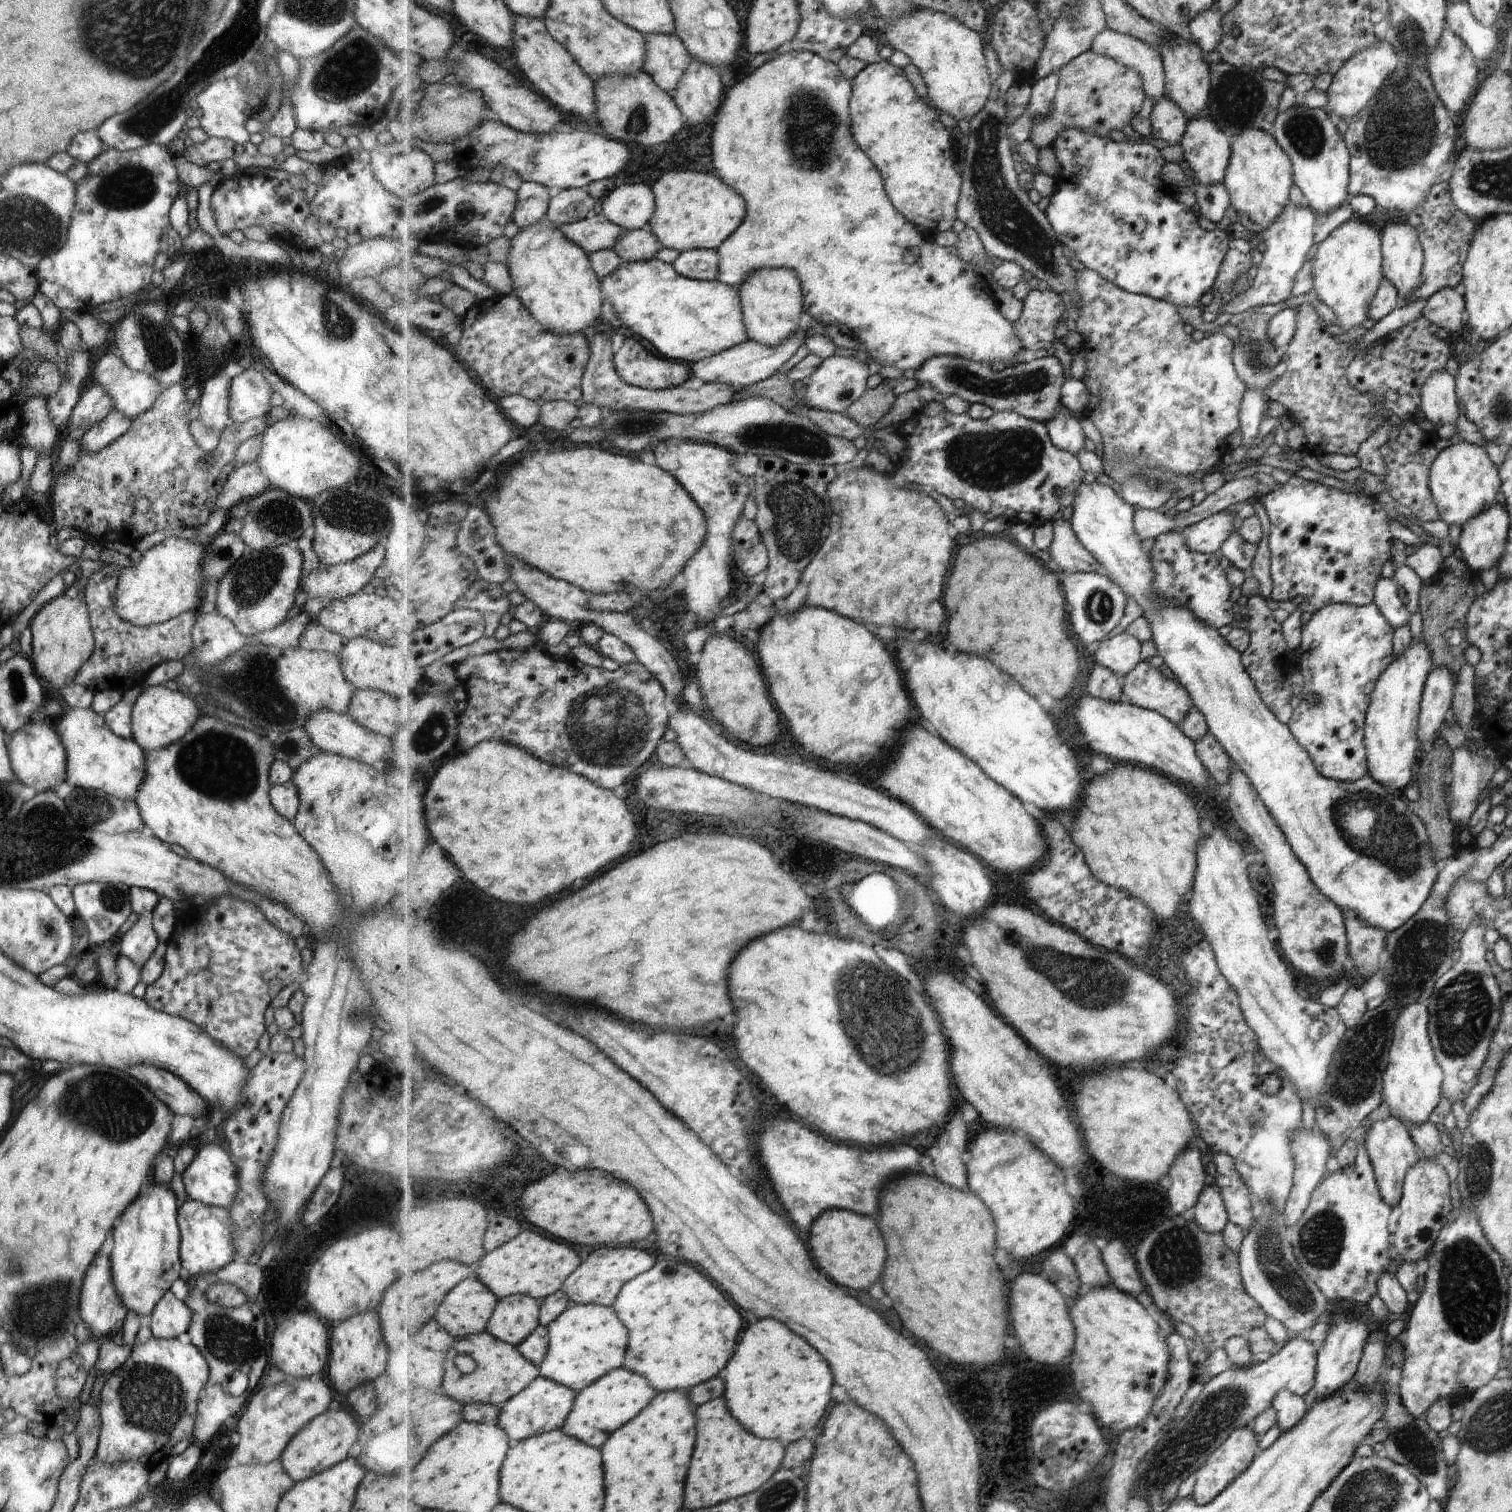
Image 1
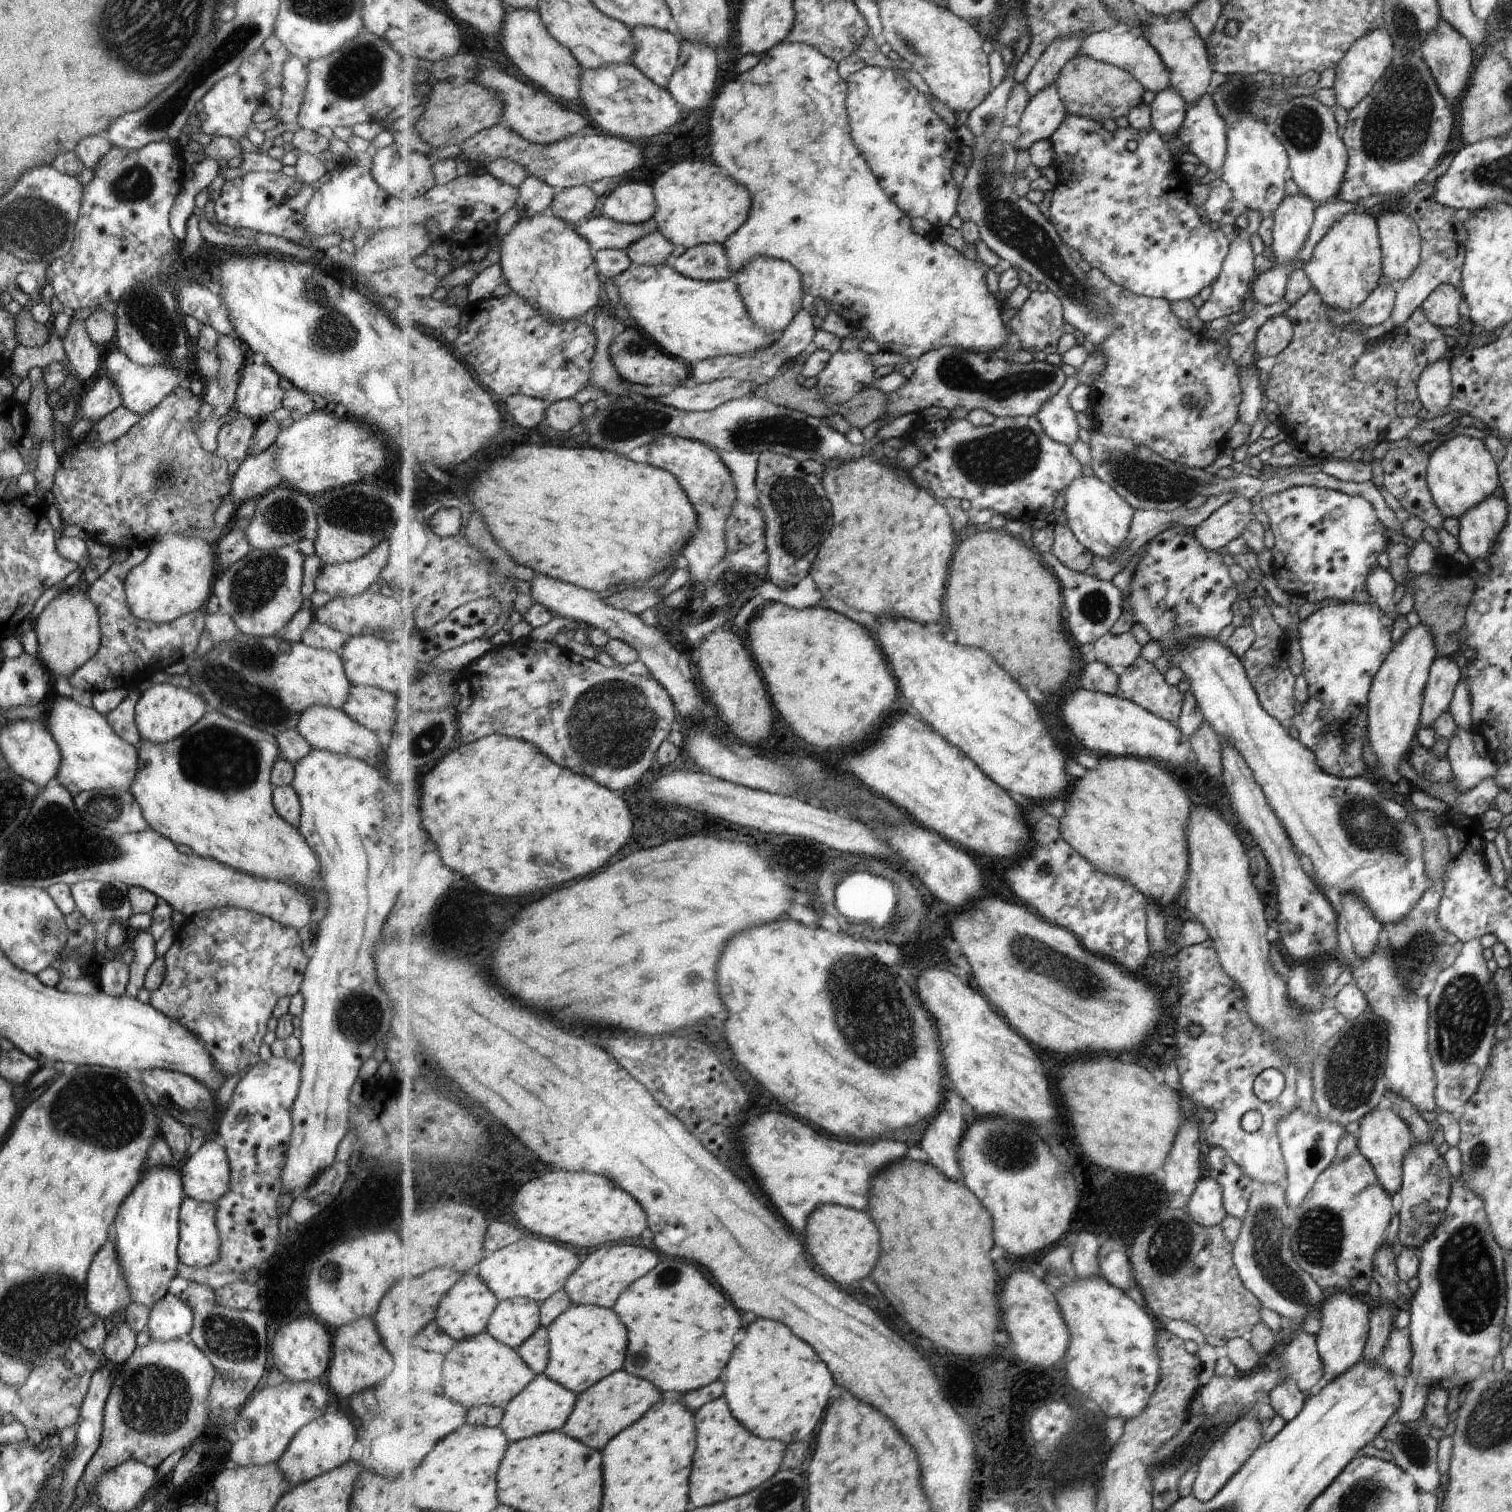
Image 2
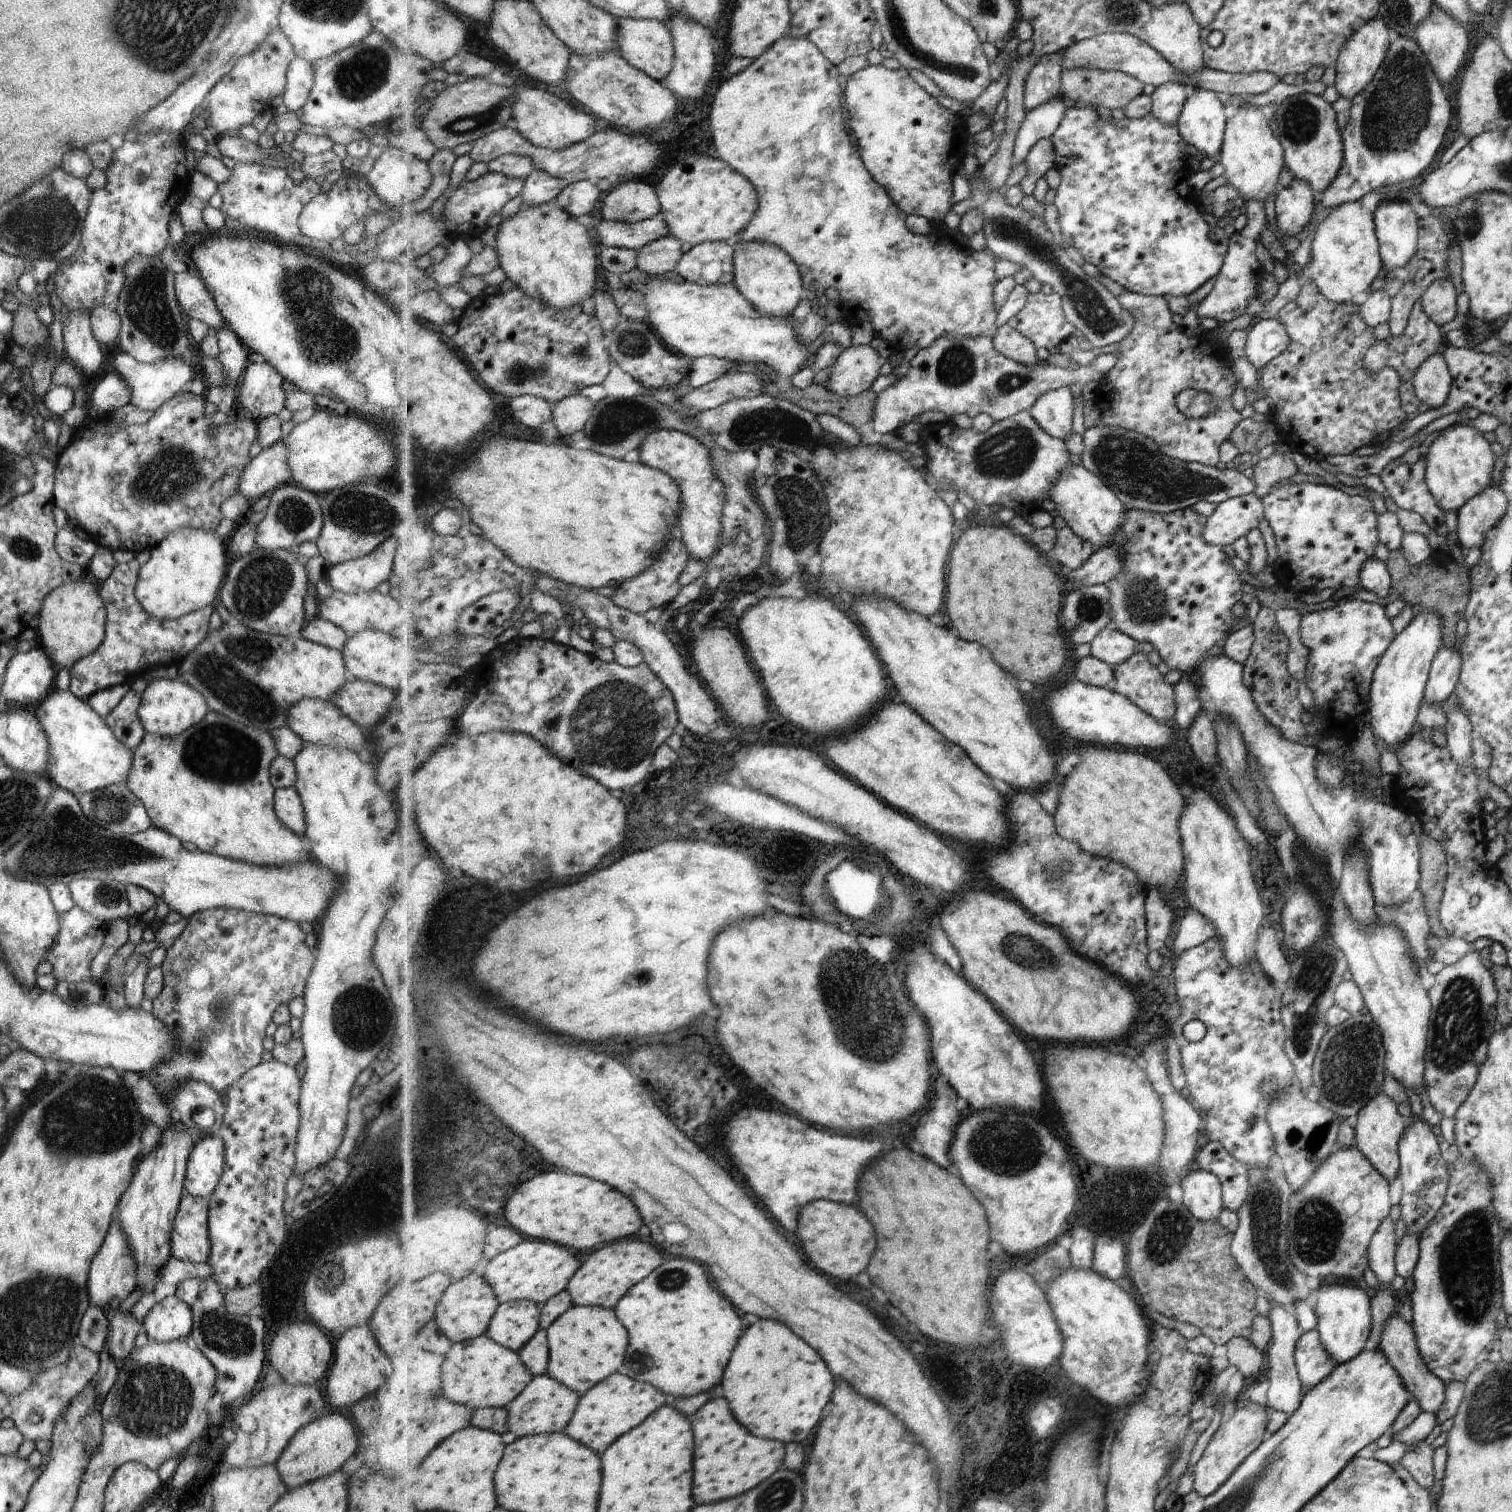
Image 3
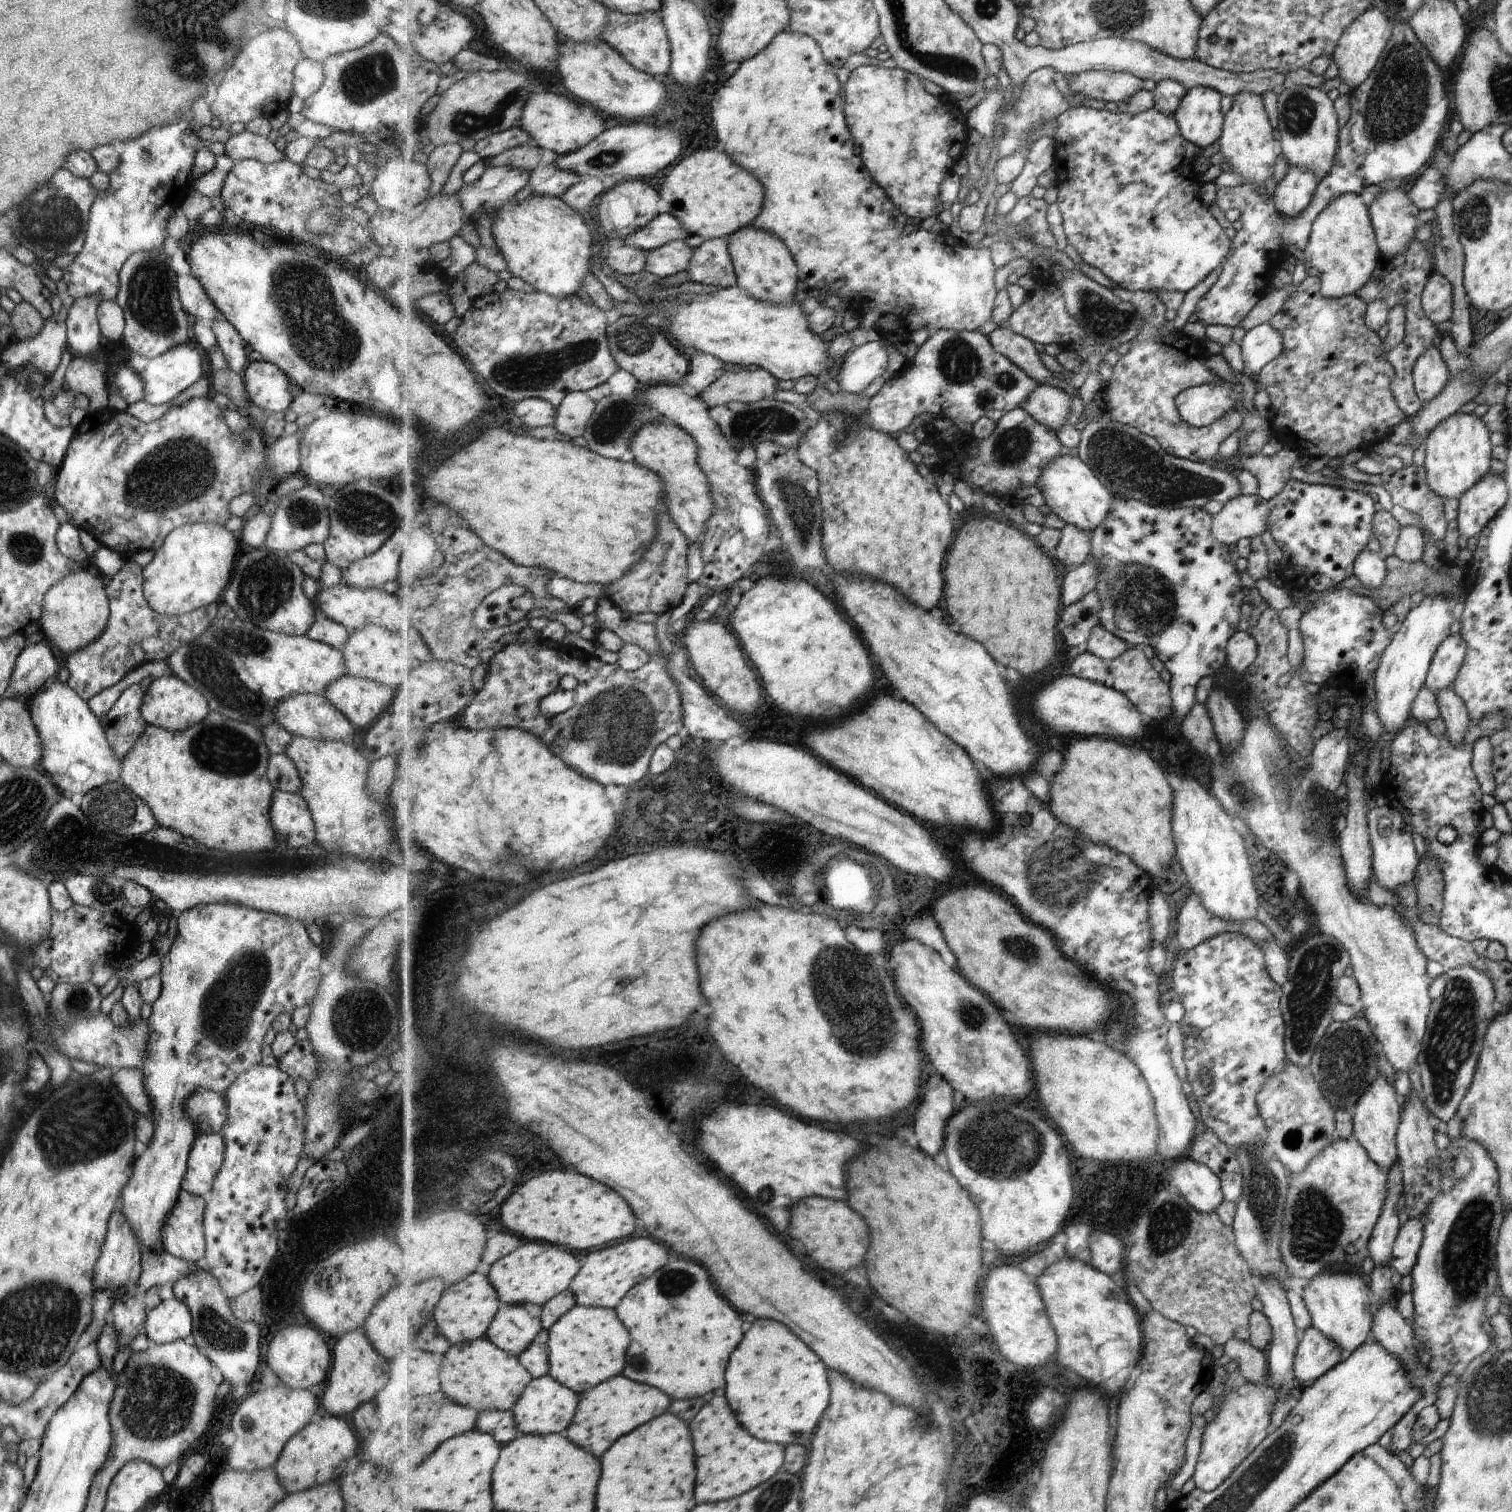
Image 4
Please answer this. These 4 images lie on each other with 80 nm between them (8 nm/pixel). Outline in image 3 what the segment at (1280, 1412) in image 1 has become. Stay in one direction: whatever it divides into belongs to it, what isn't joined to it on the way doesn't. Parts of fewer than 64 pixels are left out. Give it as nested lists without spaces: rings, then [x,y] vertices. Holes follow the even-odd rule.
[[[1270,1301],[1270,1313],[1268,1320],[1271,1322],[1272,1338],[1268,1350],[1268,1380],[1269,1389],[1266,1392],[1267,1404],[1269,1409],[1285,1412],[1290,1416],[1301,1403],[1305,1391],[1303,1384],[1297,1375],[1295,1364],[1295,1348],[1298,1339],[1305,1333],[1304,1329],[1298,1326],[1295,1313],[1288,1312],[1277,1302]]]

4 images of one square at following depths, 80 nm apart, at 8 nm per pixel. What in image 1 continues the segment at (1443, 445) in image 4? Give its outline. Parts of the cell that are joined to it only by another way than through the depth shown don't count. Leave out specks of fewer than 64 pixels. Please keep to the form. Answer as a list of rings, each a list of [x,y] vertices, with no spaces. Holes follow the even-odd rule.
[[[1454,440],[1453,445],[1441,450],[1434,459],[1429,472],[1429,489],[1440,519],[1448,525],[1461,527],[1474,515],[1496,503],[1496,496],[1501,490],[1501,480],[1497,466],[1483,447]]]

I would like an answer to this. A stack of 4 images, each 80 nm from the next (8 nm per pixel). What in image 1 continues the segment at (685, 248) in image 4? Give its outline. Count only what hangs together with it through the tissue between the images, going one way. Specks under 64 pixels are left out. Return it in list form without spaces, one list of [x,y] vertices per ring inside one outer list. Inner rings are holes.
[[[628,229],[616,251],[626,261],[651,261],[665,248],[654,231]]]

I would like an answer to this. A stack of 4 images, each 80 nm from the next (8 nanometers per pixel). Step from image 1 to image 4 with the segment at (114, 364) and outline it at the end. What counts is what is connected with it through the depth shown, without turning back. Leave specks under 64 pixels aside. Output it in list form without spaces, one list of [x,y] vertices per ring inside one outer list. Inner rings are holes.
[[[190,341],[169,348],[154,358],[131,353],[124,364],[131,366],[142,377],[145,382],[145,395],[142,401],[153,405],[170,402],[177,394],[200,380],[204,374],[204,356],[198,350],[198,346],[193,345]]]

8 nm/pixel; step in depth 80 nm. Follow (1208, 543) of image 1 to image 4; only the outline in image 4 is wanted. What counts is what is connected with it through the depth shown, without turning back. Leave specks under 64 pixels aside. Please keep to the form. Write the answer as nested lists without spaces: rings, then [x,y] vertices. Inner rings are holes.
[[[1238,495],[1226,501],[1221,512],[1214,515],[1211,531],[1222,544],[1240,539],[1260,537],[1267,530],[1270,511],[1267,501],[1256,495]]]

